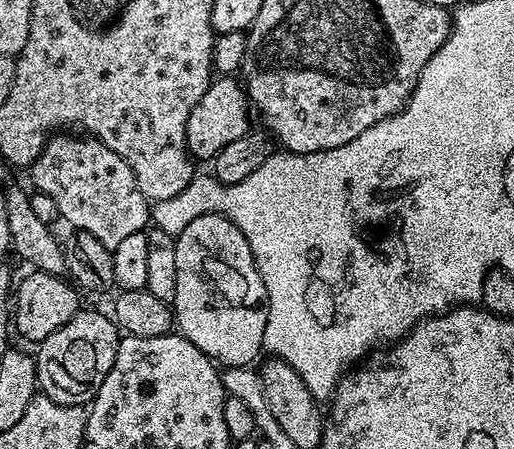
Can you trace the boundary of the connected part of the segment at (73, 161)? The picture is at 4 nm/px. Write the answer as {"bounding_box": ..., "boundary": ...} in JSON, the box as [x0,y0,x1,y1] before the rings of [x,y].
{"bounding_box":[31,131,151,250],"boundary":[[[69,131],[50,136],[41,154],[34,159],[31,172],[32,188],[55,199],[60,220],[73,225],[69,227],[74,230],[82,229],[87,235],[95,235],[103,247],[113,250],[121,240],[142,232],[150,224],[151,202],[139,191],[135,171],[127,159],[115,155],[111,147],[96,137],[74,135]]]}

